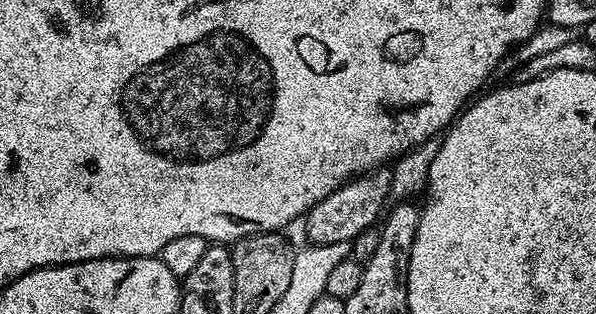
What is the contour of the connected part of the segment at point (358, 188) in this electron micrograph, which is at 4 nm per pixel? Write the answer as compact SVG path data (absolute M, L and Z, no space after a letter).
M378 168L349 179L335 192L328 194L322 202L312 206L308 214L304 215L303 223L305 222L308 241L315 246L352 243L353 238L359 236L359 232L376 227L386 209L385 201L390 201L389 189L392 183L393 175L385 168Z

